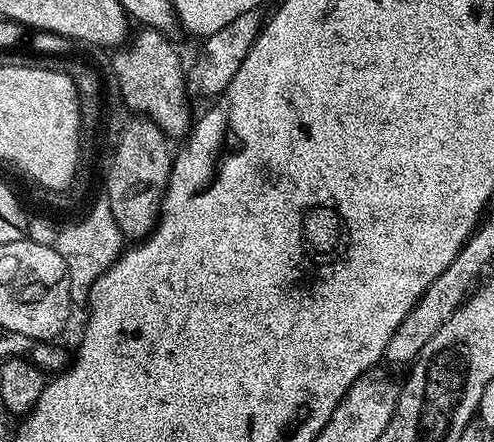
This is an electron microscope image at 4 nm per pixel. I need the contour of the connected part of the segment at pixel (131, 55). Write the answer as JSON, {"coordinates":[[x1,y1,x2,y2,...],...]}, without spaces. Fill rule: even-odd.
{"coordinates":[[139,29,134,35,135,32,129,39,131,47,124,46,112,54,116,54,111,59,111,71,115,74,119,95,124,105,135,111,131,113,151,120,168,140,182,140,193,126,184,64,179,64,179,55,164,32]]}

